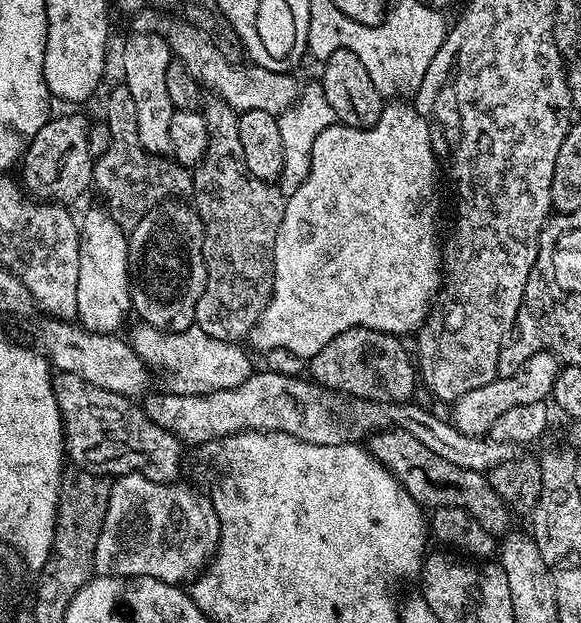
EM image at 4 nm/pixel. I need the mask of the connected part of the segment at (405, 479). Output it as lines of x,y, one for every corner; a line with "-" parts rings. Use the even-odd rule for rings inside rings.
388,428
386,432
376,432
369,440
370,452
399,479
401,486
424,509
460,508
465,510
491,535
506,535
513,519
511,509
493,490
484,473
465,470
465,466
453,466
453,462
433,454
429,446
417,442
413,434
405,434
400,428

